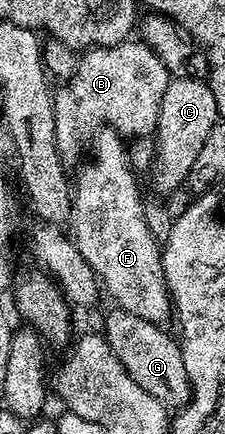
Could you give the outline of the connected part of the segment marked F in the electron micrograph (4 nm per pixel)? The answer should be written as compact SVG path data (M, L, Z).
M102 130L93 137L92 144L94 143L94 161L91 164L86 164L78 172L78 180L73 181L72 184L72 207L70 209L69 223L74 224L74 233L72 233L72 239L80 250L80 254L84 254L84 262L88 262L88 266L92 266L95 276L98 277L101 287L110 291L110 296L114 299L113 303L117 307L122 308L125 312L131 312L136 314L140 318L144 318L148 322L162 326L167 322L166 319L171 319L172 305L170 302L170 291L166 285L166 278L164 276L164 270L162 269L162 254L160 251L160 241L154 237L152 230L148 230L148 222L146 221L146 210L144 207L144 199L142 200L142 192L138 189L139 177L136 175L133 168L128 163L128 148L124 143L123 137L119 136L117 132L113 130Z

